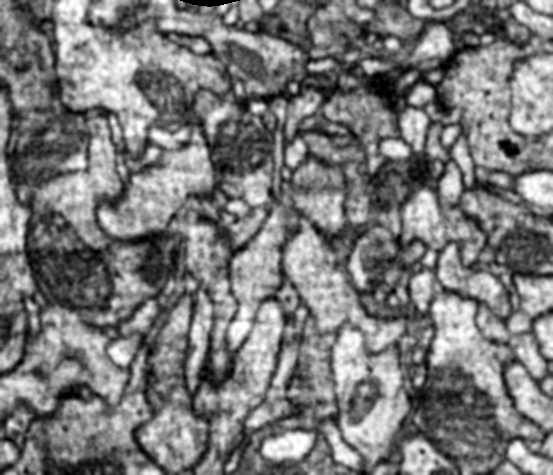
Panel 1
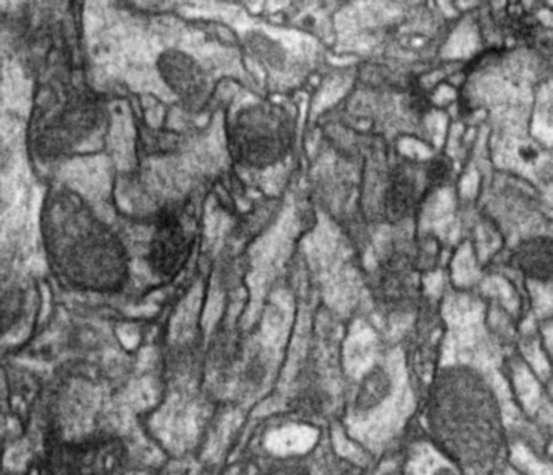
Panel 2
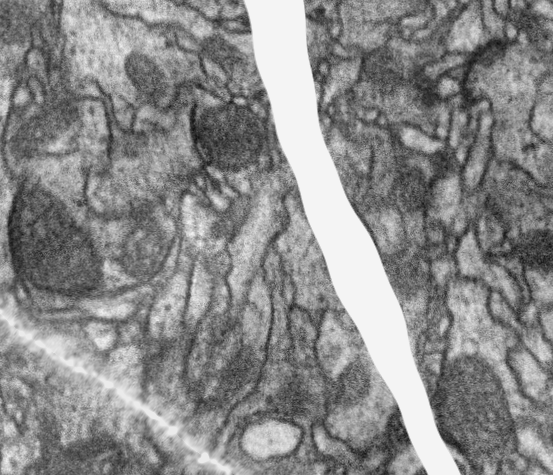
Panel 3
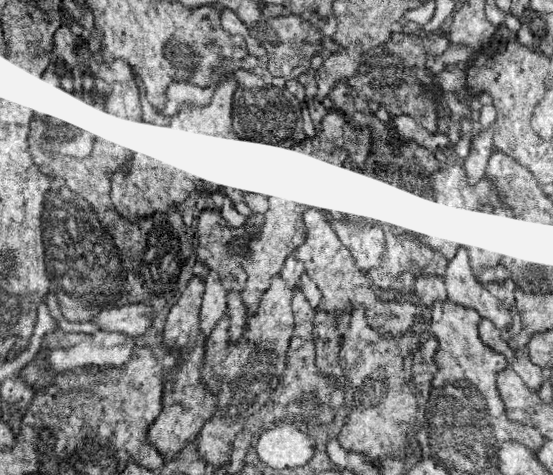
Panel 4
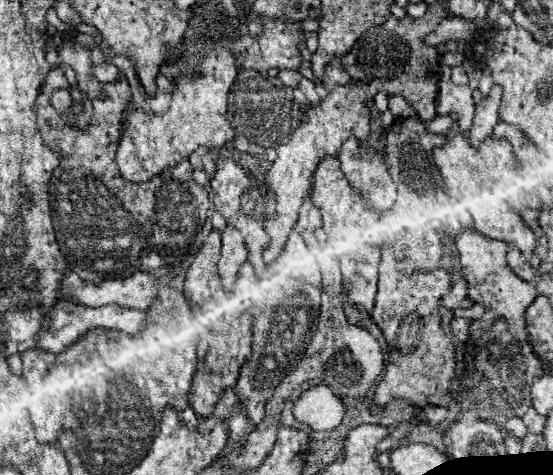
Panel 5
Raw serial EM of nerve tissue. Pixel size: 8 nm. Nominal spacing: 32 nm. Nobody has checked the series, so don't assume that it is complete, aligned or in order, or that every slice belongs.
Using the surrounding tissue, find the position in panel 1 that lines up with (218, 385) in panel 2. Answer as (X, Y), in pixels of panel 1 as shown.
(211, 396)

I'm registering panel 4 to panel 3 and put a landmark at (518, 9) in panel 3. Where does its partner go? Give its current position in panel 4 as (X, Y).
(520, 3)

